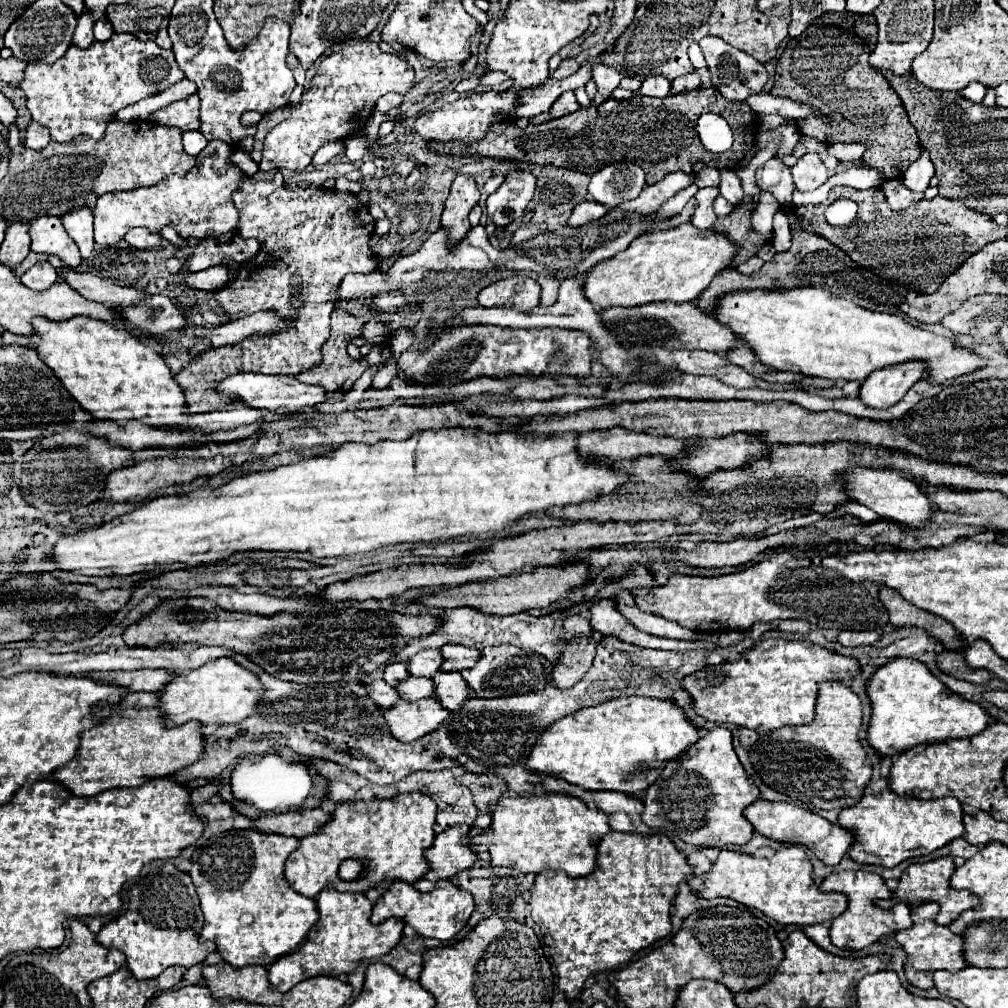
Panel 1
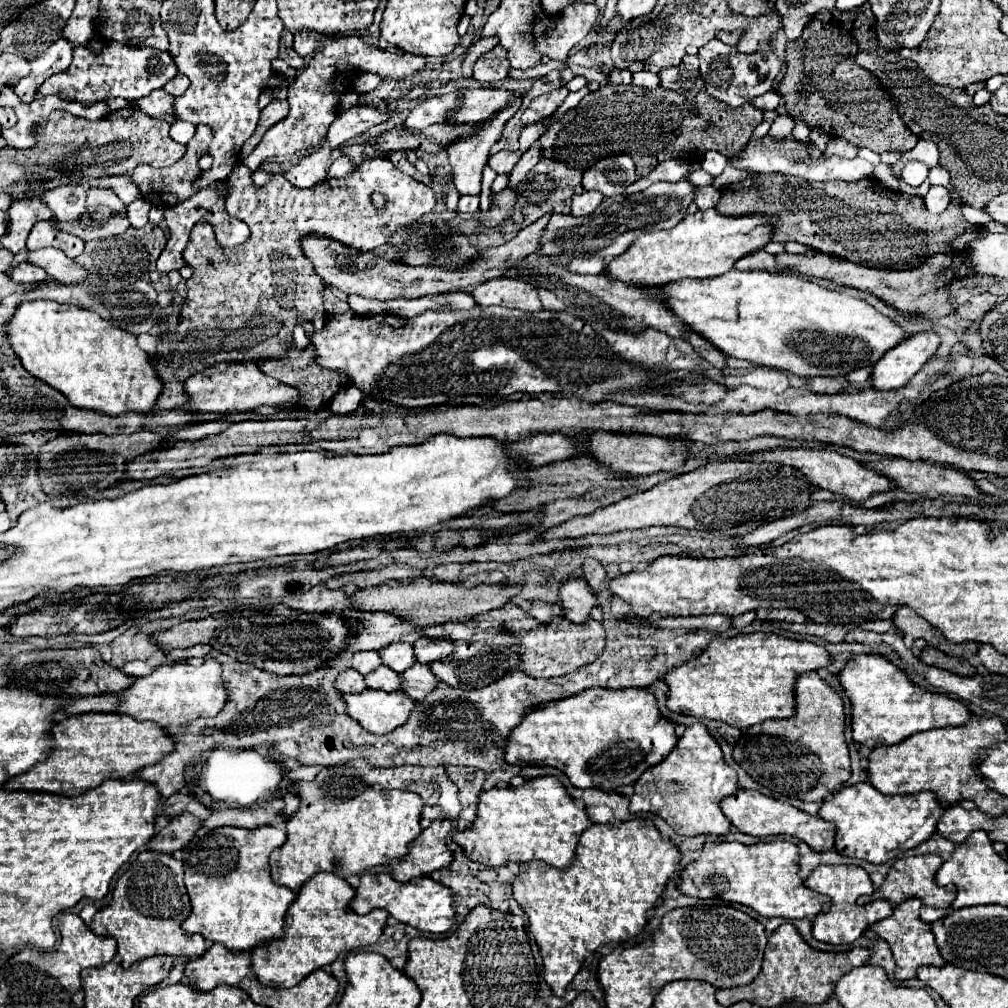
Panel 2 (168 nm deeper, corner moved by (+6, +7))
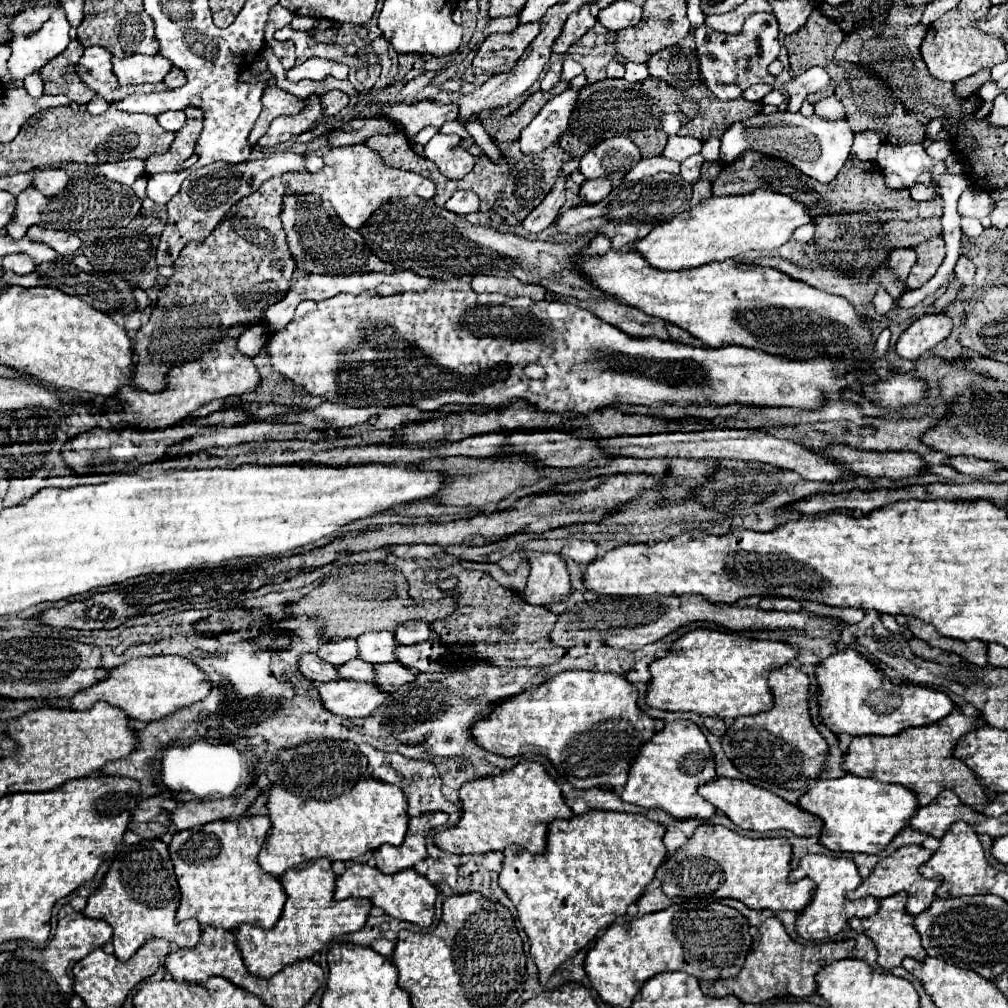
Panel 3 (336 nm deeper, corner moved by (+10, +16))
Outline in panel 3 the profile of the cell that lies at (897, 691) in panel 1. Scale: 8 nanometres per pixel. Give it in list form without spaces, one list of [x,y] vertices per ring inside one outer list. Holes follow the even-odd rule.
[[[843,650],[825,658],[817,670],[819,704],[823,724],[835,734],[899,734],[911,726],[927,726],[951,714],[953,702],[945,692],[919,684],[893,684],[875,664],[865,660],[857,650]]]

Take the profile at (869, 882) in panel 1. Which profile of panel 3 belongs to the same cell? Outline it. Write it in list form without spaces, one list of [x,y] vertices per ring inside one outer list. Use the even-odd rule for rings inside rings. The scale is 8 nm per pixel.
[[[807,854],[805,858],[801,858],[799,868],[793,870],[789,878],[791,880],[811,878],[817,884],[815,898],[799,914],[799,920],[797,920],[797,932],[805,940],[823,940],[823,938],[835,936],[837,932],[841,932],[847,926],[849,918],[853,918],[853,916],[869,918],[879,910],[879,900],[873,898],[873,896],[867,896],[867,898],[861,898],[861,900],[847,900],[845,898],[847,892],[855,890],[863,882],[863,878],[861,878],[861,874],[859,874],[859,870],[857,870],[857,866],[851,858],[833,858],[833,856],[825,856],[825,854]]]

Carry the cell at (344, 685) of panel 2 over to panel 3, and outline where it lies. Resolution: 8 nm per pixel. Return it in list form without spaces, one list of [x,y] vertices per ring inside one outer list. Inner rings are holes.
[[[303,654],[299,658],[299,672],[315,682],[331,682],[331,680],[341,680],[337,668],[333,664],[327,664],[315,654]]]

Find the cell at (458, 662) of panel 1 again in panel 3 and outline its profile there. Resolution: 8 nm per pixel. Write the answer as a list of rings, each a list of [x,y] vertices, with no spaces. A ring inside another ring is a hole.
[[[409,622],[407,626],[401,624],[395,630],[395,640],[399,640],[399,644],[419,644],[419,642],[431,640],[433,636],[435,634],[427,622]]]

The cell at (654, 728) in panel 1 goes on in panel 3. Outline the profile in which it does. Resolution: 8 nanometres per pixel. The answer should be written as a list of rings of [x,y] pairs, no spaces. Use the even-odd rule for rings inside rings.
[[[561,672],[519,696],[499,702],[487,720],[475,724],[473,734],[479,746],[505,758],[531,754],[533,750],[541,752],[573,788],[621,788],[639,748],[657,732],[655,720],[635,700],[637,688],[621,674]]]

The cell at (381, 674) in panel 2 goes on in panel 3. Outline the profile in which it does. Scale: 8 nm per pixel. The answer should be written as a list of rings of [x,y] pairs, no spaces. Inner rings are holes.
[[[355,658],[339,666],[339,676],[359,680],[359,682],[375,682],[375,666],[361,658]]]

